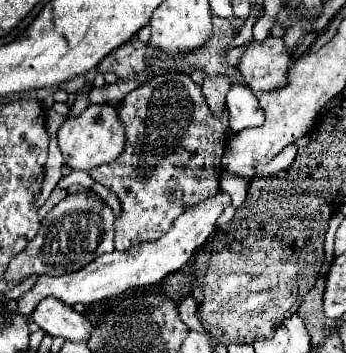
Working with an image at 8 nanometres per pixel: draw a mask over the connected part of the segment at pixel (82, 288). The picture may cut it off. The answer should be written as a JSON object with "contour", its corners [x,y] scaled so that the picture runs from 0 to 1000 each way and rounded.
{"contour":[[[633,535],[627,552],[535,592],[535,603],[523,603],[523,615],[512,615],[500,626],[494,649],[454,683],[402,688],[402,694],[379,700],[373,711],[303,717],[303,722],[280,728],[269,745],[257,745],[251,756],[228,762],[223,773],[199,773],[199,779],[176,779],[176,785],[142,785],[142,779],[107,785],[101,807],[49,847],[49,881],[66,898],[84,898],[84,887],[95,887],[95,875],[130,841],[171,841],[171,853],[182,853],[188,864],[217,864],[217,858],[263,864],[263,858],[350,836],[373,819],[454,807],[488,773],[517,768],[552,734],[552,722],[598,683],[598,671],[621,654],[627,615],[645,603],[645,592],[662,575],[668,575],[668,552],[650,547],[645,535]]]}

